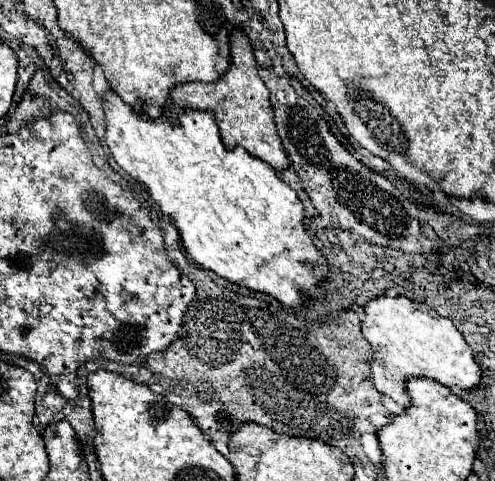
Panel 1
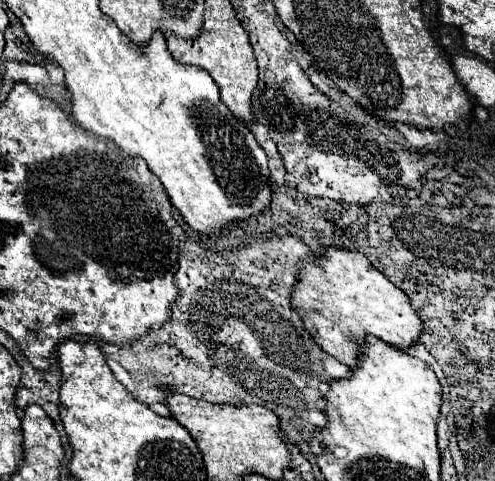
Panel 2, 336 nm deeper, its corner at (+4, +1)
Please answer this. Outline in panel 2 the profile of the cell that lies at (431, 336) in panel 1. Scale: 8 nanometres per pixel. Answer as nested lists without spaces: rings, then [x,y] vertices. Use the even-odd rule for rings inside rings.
[[[327,250],[321,258],[313,258],[303,264],[299,284],[295,286],[291,294],[291,302],[299,316],[303,318],[305,330],[315,338],[315,342],[331,356],[335,356],[339,362],[347,364],[351,370],[359,368],[359,354],[361,346],[365,342],[367,334],[377,336],[379,340],[391,344],[397,350],[407,350],[409,346],[419,342],[419,336],[423,332],[423,320],[413,310],[411,300],[407,294],[403,294],[395,284],[391,284],[379,270],[375,270],[369,260],[363,254],[349,252],[349,250]]]

